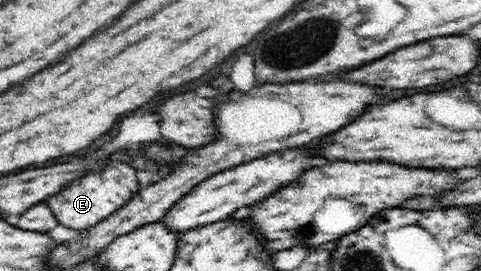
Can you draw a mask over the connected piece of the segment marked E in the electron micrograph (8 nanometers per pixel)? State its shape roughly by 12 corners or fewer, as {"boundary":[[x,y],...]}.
{"boundary":[[111,160],[45,202],[87,230],[139,192],[133,166]]}

